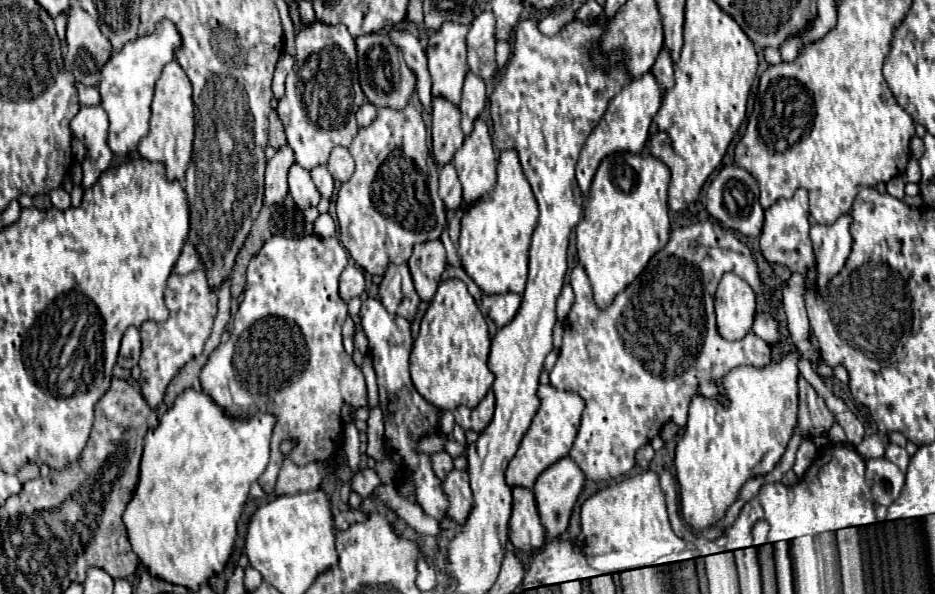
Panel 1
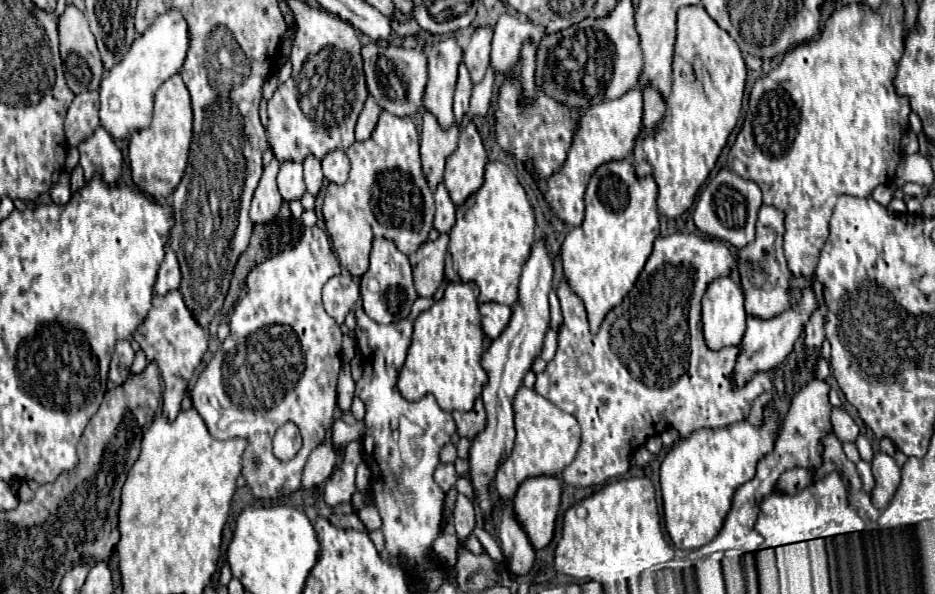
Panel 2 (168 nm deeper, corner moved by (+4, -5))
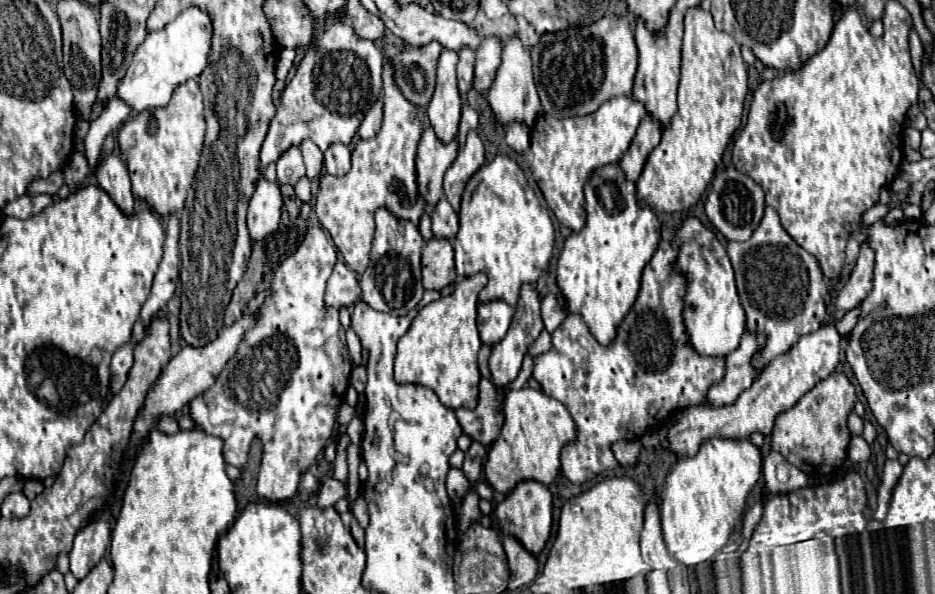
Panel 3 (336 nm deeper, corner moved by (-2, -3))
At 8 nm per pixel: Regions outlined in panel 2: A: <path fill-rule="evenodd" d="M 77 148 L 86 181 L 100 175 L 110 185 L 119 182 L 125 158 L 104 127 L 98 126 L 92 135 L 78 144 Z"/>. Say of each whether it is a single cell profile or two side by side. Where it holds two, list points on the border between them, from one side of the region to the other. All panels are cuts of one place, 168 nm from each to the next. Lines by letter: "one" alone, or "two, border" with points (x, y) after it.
A: one

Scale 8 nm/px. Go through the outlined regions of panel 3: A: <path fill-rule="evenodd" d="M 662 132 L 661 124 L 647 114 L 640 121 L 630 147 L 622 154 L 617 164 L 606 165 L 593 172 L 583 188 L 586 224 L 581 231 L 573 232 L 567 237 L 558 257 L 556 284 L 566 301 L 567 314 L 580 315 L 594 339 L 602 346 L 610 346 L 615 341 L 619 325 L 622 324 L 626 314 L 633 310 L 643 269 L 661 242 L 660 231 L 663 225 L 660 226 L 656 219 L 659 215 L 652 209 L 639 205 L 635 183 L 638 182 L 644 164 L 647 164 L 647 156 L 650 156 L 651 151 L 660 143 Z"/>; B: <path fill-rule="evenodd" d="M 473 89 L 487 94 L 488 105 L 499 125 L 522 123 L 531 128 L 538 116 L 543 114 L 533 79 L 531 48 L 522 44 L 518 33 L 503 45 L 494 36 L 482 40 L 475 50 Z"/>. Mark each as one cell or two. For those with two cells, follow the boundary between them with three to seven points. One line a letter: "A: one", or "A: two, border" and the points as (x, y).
A: two, border (617, 163), (624, 176), (634, 184)
B: two, border (502, 45), (500, 62), (495, 76), (486, 91), (487, 93)

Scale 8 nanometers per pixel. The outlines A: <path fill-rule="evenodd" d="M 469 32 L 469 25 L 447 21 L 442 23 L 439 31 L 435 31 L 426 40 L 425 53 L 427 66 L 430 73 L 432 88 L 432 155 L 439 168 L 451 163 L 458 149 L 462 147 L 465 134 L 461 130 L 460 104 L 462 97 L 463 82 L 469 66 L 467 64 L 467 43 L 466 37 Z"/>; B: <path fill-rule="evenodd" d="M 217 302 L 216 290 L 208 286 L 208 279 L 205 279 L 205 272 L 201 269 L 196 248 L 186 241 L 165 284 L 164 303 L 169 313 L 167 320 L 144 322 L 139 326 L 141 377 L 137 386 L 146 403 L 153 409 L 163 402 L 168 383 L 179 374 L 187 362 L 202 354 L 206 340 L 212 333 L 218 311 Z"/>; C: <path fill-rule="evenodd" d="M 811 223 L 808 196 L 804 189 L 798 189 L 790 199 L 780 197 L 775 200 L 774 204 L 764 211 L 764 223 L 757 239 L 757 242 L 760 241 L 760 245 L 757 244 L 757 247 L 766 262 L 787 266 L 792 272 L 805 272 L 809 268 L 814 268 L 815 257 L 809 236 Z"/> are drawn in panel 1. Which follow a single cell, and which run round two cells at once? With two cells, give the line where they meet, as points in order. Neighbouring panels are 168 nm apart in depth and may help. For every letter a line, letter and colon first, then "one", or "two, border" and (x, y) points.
A: two, border (433, 97), (441, 96), (458, 107)
B: two, border (200, 267), (187, 273), (172, 273)
C: one

